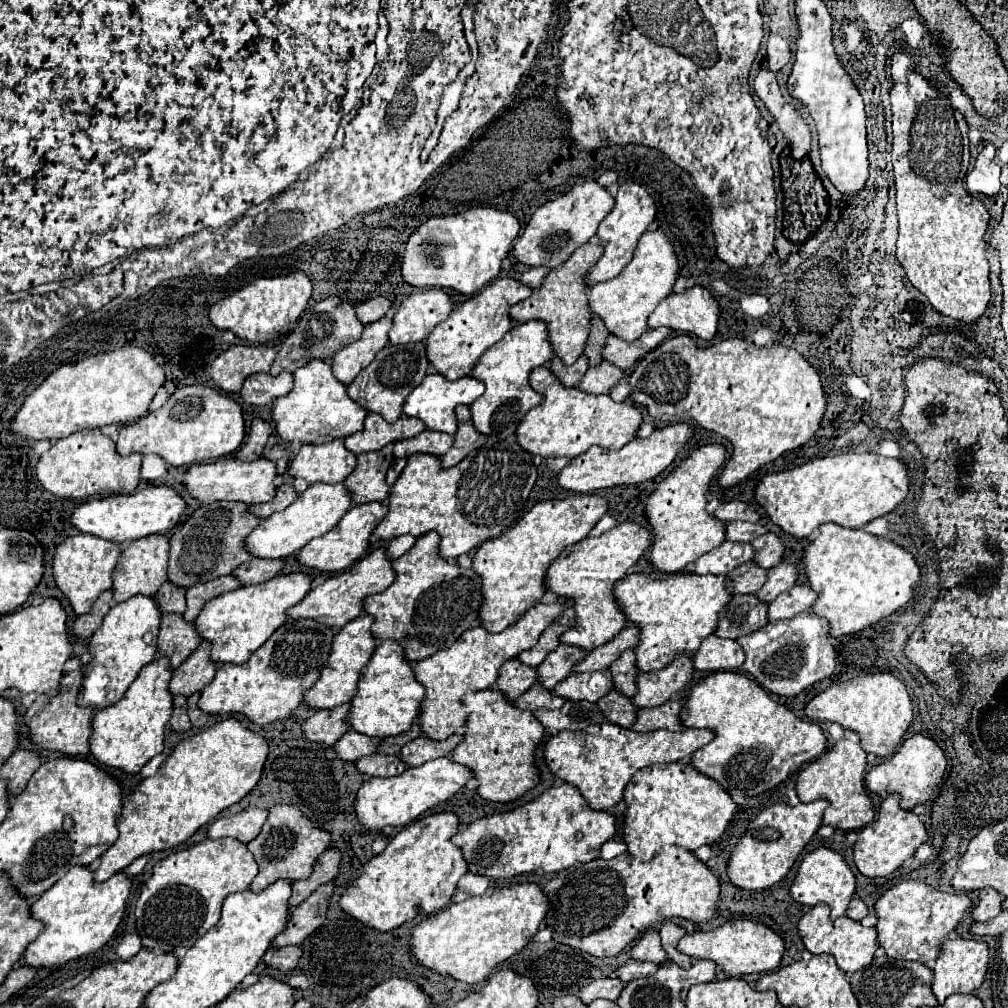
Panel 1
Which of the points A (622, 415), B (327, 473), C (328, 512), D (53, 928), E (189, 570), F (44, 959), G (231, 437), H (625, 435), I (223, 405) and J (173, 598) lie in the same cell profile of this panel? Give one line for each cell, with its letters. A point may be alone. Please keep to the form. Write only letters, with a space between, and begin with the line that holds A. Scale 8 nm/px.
A H
B
C
D F
E
G I
J

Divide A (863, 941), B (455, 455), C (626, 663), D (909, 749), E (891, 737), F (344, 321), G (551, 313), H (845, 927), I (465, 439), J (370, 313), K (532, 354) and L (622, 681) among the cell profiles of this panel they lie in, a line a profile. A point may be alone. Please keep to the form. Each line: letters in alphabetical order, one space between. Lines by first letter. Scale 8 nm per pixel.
A H
B I
C L
D
E
F
G
J
K

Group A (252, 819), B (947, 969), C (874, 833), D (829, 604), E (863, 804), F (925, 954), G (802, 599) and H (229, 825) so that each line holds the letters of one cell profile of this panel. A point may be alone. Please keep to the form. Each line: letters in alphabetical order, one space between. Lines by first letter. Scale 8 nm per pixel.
A H
B
C
D
E
F
G

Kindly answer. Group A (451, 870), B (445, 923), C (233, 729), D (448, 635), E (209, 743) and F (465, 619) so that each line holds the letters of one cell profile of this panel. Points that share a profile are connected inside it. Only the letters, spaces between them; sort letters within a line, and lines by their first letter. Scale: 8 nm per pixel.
A
B
C E
D F

